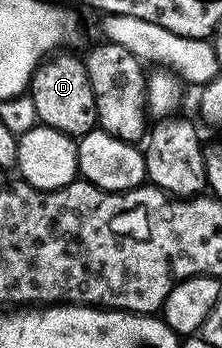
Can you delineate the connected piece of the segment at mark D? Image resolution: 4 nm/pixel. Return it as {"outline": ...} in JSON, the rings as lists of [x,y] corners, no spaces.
{"outline":[[[54,53],[39,63],[30,78],[28,94],[36,105],[38,123],[51,127],[71,137],[81,137],[98,127],[96,97],[92,97],[92,81],[88,81],[88,69],[81,58]]]}

